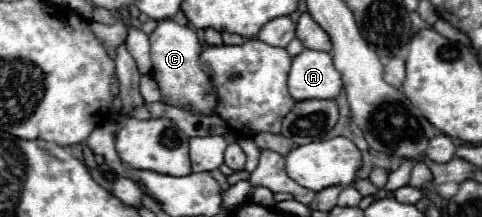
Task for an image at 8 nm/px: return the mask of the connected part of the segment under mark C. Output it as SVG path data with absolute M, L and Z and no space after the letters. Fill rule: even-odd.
M163 19L157 23L157 29L149 35L151 41L151 61L153 61L153 79L157 81L163 103L189 109L193 113L211 115L215 107L215 93L209 77L199 67L201 43L193 29L177 25L173 19Z

